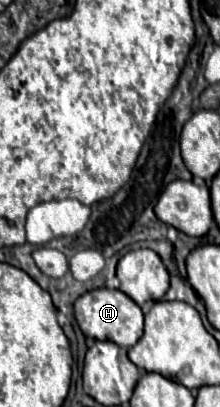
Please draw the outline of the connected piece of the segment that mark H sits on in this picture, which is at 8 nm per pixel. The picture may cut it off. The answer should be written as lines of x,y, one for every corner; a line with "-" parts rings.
96,288
96,290
82,294
74,302
74,316
76,316
80,330
86,336
96,338
96,340
110,340
122,348
134,346
140,340
142,328
144,328
144,314
142,314
140,306
120,290

